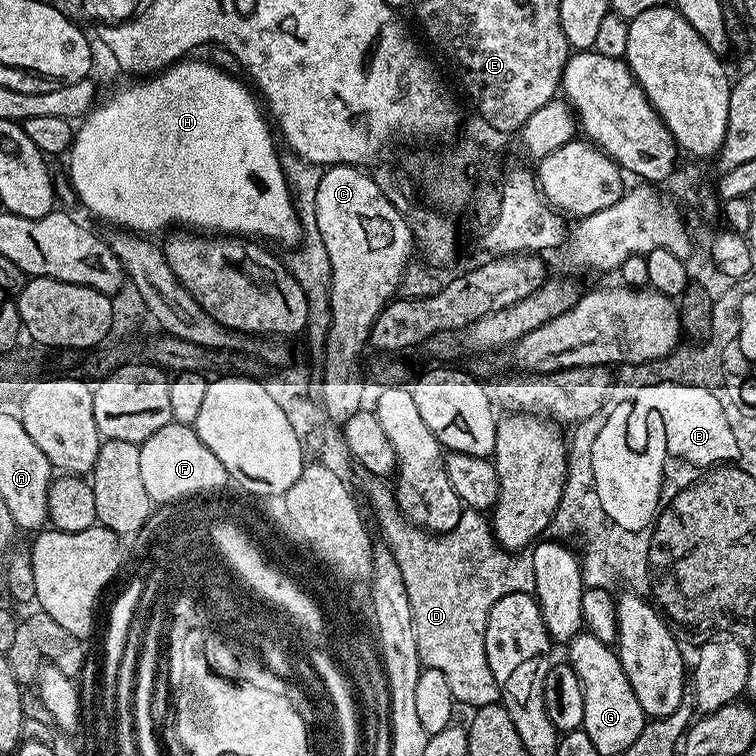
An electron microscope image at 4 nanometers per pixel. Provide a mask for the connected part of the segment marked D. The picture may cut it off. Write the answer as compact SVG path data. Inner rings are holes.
M391 487L376 488L372 492L372 512L376 515L376 524L384 531L382 544L397 559L402 572L402 582L409 595L410 610L413 612L414 633L418 644L420 663L424 668L442 670L446 682L450 682L453 701L469 704L475 710L490 706L500 700L498 682L486 662L486 622L490 610L506 594L532 592L534 582L534 562L531 555L509 552L501 546L492 532L489 517L483 511L461 511L458 526L449 532L433 534L413 524L404 517L395 491Z

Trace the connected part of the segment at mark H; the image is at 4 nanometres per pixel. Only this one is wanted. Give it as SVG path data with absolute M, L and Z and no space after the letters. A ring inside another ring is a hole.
M185 58L171 64L159 74L137 79L135 81L137 84L128 84L125 88L118 89L113 96L108 96L105 100L103 97L92 111L83 117L79 125L81 128L75 129L70 155L67 157L67 160L69 159L68 176L72 179L72 188L76 191L77 198L98 219L112 224L108 226L115 226L117 229L127 230L133 234L152 234L148 232L160 232L171 224L180 224L176 226L184 230L195 230L200 234L235 234L241 238L259 238L264 242L273 240L276 244L288 244L287 246L301 243L300 217L296 214L296 202L292 198L292 192L284 177L284 170L280 165L280 152L278 147L276 148L277 137L274 135L273 125L257 93L243 79L240 81L238 77L223 72L218 65L192 59L196 58Z

